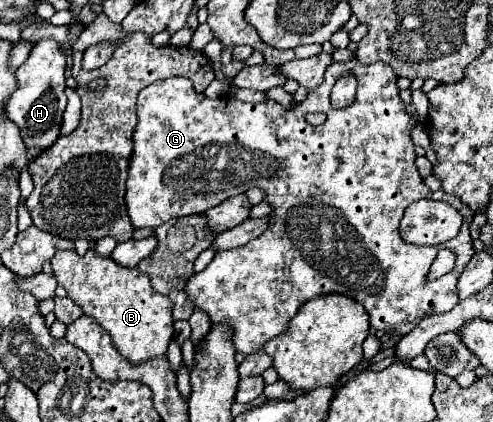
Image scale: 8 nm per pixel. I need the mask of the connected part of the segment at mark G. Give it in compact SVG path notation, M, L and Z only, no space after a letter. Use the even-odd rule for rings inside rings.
M357 59L331 63L323 83L309 89L305 101L293 105L293 109L285 109L273 99L263 103L245 103L235 97L209 99L195 93L189 79L169 77L141 89L137 97L137 117L139 123L133 133L135 147L125 195L135 229L157 229L169 219L205 213L209 207L245 193L251 187L259 187L265 193L265 201L273 205L271 215L267 217L269 227L263 235L249 241L245 247L217 253L207 269L191 275L185 285L185 293L197 309L205 311L213 323L227 323L233 329L231 341L239 353L251 355L253 351L263 349L269 339L287 333L293 315L297 315L309 299L321 295L349 295L371 315L371 327L395 335L407 335L425 317L447 313L459 303L455 285L475 253L473 241L469 243L473 211L469 217L469 207L465 207L461 199L445 195L445 191L431 191L423 183L415 167L415 145L409 137L411 125L399 97L397 75L387 63L377 61L361 65ZM345 73L357 75L359 85L355 101L345 109L333 109L329 93L335 79ZM307 113L325 113L327 121L323 125L311 125L305 119ZM421 197L447 201L461 211L465 223L455 239L449 239L439 247L413 247L403 241L399 233L403 209ZM439 249L451 249L457 255L455 269L453 273L429 281L427 273Z

